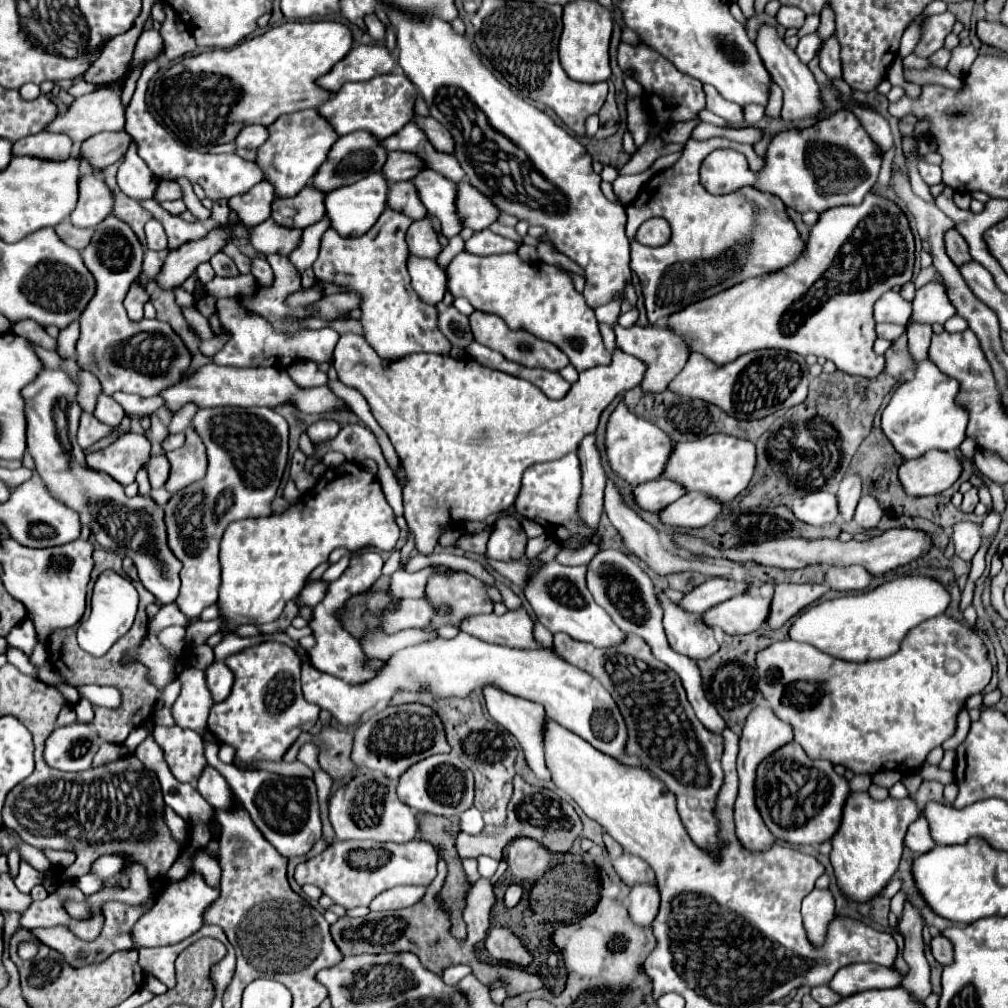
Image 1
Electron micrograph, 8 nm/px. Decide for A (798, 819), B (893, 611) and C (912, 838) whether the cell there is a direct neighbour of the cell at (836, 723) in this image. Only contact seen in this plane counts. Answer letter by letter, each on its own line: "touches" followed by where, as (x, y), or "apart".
A: touches (809, 756)
B: touches (867, 660)
C: apart

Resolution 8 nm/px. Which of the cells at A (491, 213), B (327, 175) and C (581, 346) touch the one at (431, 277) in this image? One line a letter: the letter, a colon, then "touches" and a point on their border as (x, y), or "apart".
A: apart
B: apart
C: touches (445, 279)

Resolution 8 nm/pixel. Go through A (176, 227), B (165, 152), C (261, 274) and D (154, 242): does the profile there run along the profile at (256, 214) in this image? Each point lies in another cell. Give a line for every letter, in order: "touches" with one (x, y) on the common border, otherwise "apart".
A: apart
B: touches (246, 191)
C: apart
D: apart

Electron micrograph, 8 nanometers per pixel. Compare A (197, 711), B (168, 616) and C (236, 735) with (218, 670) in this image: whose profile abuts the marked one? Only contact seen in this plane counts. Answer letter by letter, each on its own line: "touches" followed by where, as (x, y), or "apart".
A: touches (207, 686)
B: apart
C: touches (233, 681)

